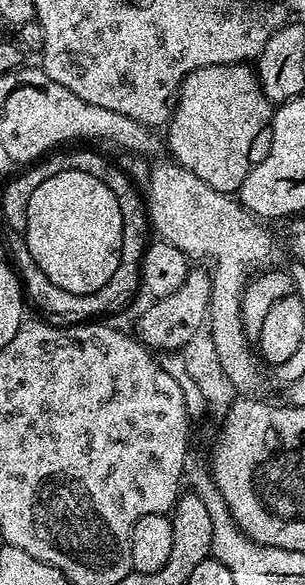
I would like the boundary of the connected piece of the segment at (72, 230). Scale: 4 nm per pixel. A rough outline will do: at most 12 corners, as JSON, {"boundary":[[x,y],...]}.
{"boundary":[[92,175],[33,191],[24,236],[57,287],[120,263],[120,203]]}

